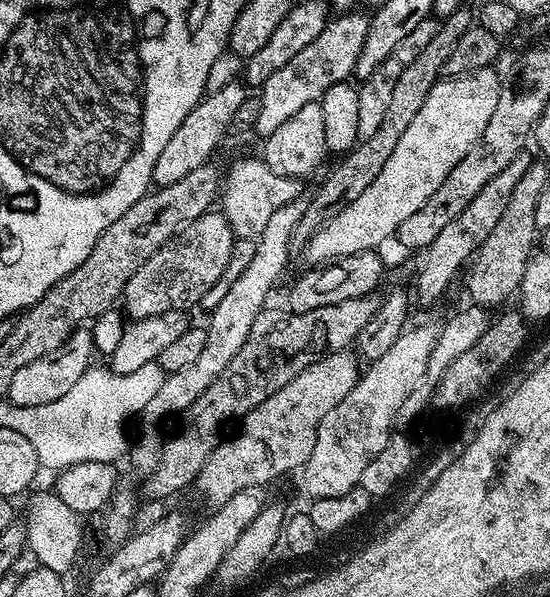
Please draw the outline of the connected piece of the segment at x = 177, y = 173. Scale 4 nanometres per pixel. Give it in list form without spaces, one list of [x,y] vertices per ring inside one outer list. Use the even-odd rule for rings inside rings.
[[[234,80],[213,93],[205,92],[194,111],[182,119],[178,131],[174,131],[174,136],[166,142],[165,149],[158,155],[158,163],[154,163],[152,172],[153,182],[157,186],[178,183],[186,179],[190,171],[198,171],[198,167],[209,164],[213,160],[212,152],[223,143],[228,129],[233,128],[234,111],[238,111],[238,106],[249,96],[249,90],[239,80]]]

